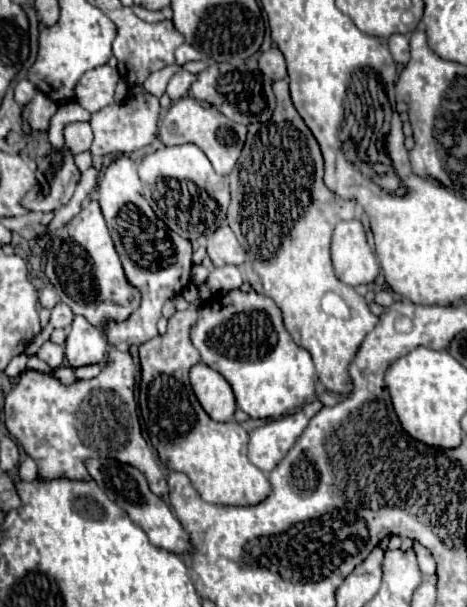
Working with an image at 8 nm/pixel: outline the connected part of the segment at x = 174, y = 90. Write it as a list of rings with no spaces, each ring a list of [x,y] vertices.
[[[180,68],[180,70],[170,78],[170,82],[168,82],[168,86],[166,86],[166,94],[170,94],[170,98],[172,98],[174,102],[180,100],[182,96],[188,94],[188,90],[190,90],[190,86],[192,86],[192,80],[196,80],[196,76],[190,74],[190,72],[186,72],[184,68]]]

